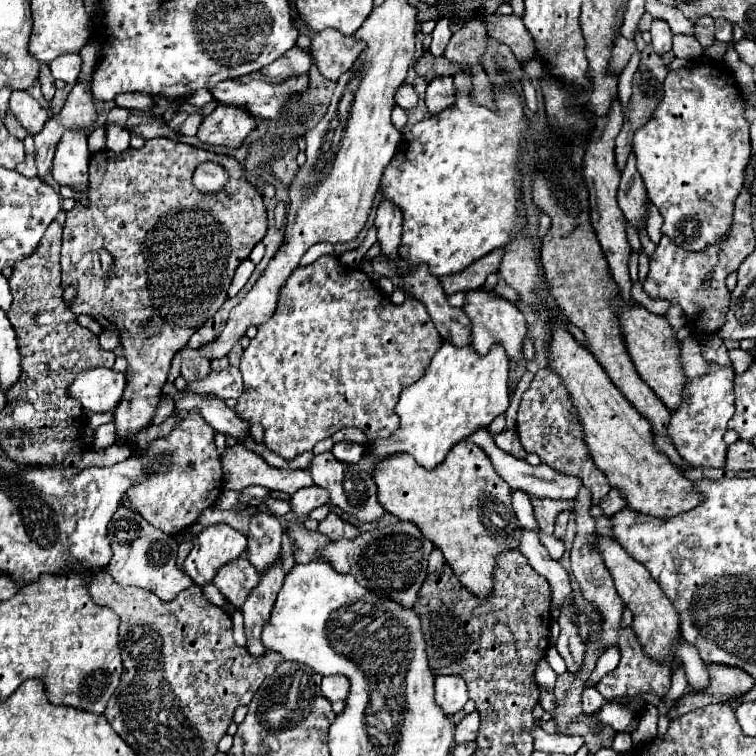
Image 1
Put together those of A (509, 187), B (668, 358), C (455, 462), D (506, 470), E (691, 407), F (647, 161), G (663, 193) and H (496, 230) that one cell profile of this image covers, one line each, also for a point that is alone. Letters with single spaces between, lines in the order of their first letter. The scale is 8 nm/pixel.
A H
B
C
D
E
F G

